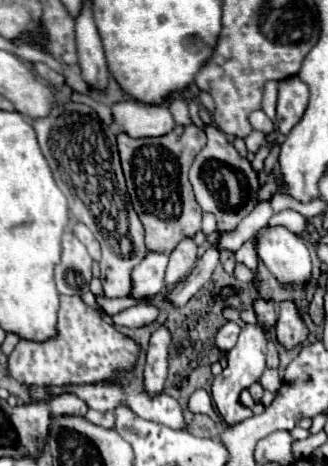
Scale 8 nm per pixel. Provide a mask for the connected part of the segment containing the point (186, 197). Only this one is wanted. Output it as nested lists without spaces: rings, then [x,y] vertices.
[[[176,126],[174,132],[160,138],[130,138],[118,134],[118,152],[128,184],[132,206],[146,230],[146,248],[150,252],[170,254],[180,240],[192,238],[200,230],[202,210],[194,200],[188,170],[194,156],[204,148],[204,130],[192,126]]]

